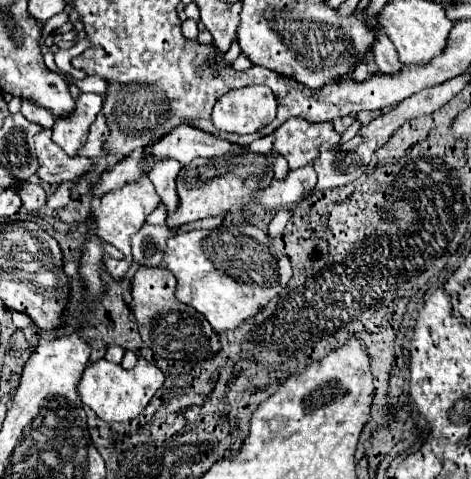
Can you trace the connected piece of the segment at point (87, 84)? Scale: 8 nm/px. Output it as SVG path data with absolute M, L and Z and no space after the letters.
M61 75L67 83L73 83L75 87L79 87L79 91L89 91L89 93L99 93L103 95L107 89L107 83L101 77L87 77L87 79L75 79L73 75Z

